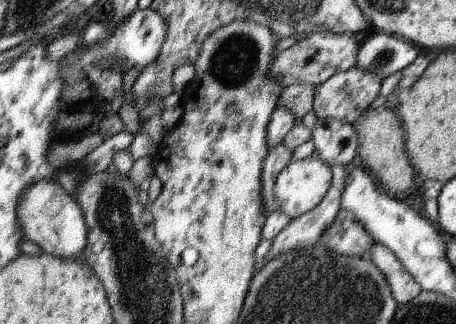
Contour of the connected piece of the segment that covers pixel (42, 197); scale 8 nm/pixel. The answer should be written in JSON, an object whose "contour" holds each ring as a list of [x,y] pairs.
{"contour":[[[56,180],[38,181],[26,187],[18,201],[18,221],[25,241],[33,241],[42,252],[66,259],[82,259],[82,251],[86,249],[89,239],[85,212],[82,211],[81,204]]]}

